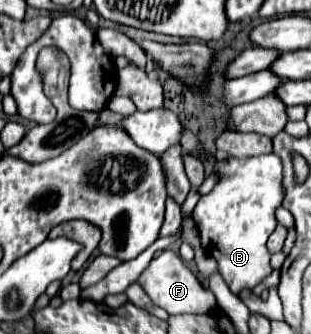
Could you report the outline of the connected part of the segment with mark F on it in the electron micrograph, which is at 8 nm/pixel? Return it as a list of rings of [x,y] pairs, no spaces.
[[[165,249],[159,257],[155,257],[149,267],[139,275],[139,285],[143,291],[151,297],[151,301],[159,307],[163,307],[169,315],[181,315],[181,313],[199,313],[199,315],[209,315],[215,311],[215,295],[205,289],[199,279],[189,271],[187,263],[173,251]]]

